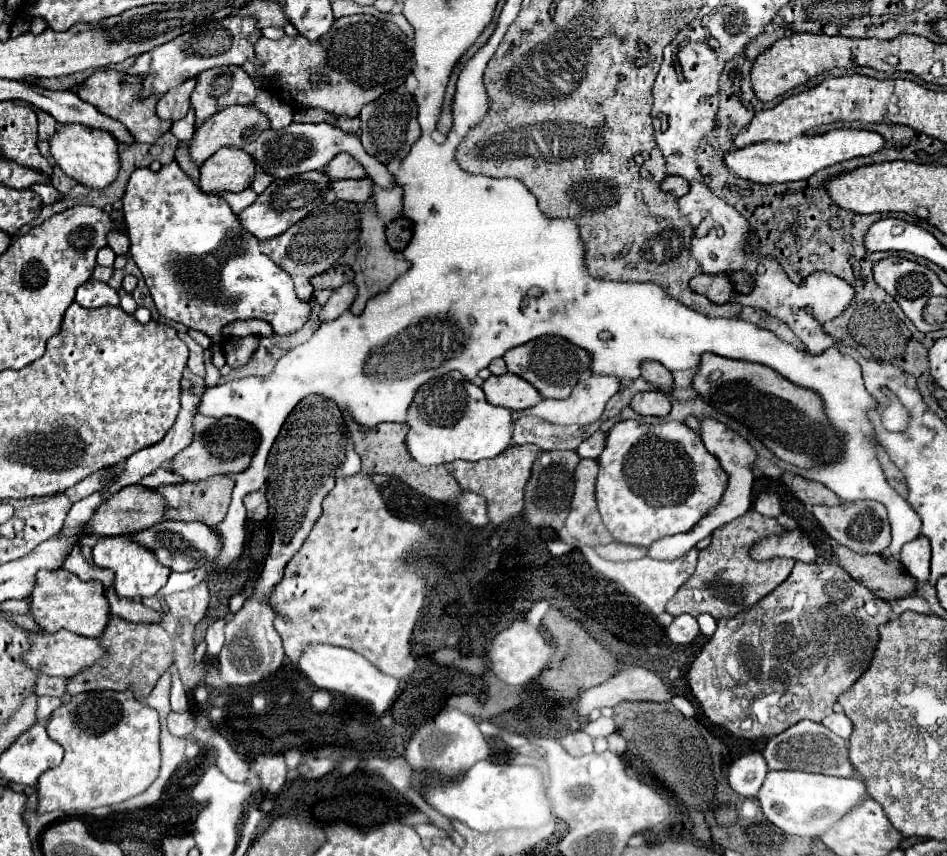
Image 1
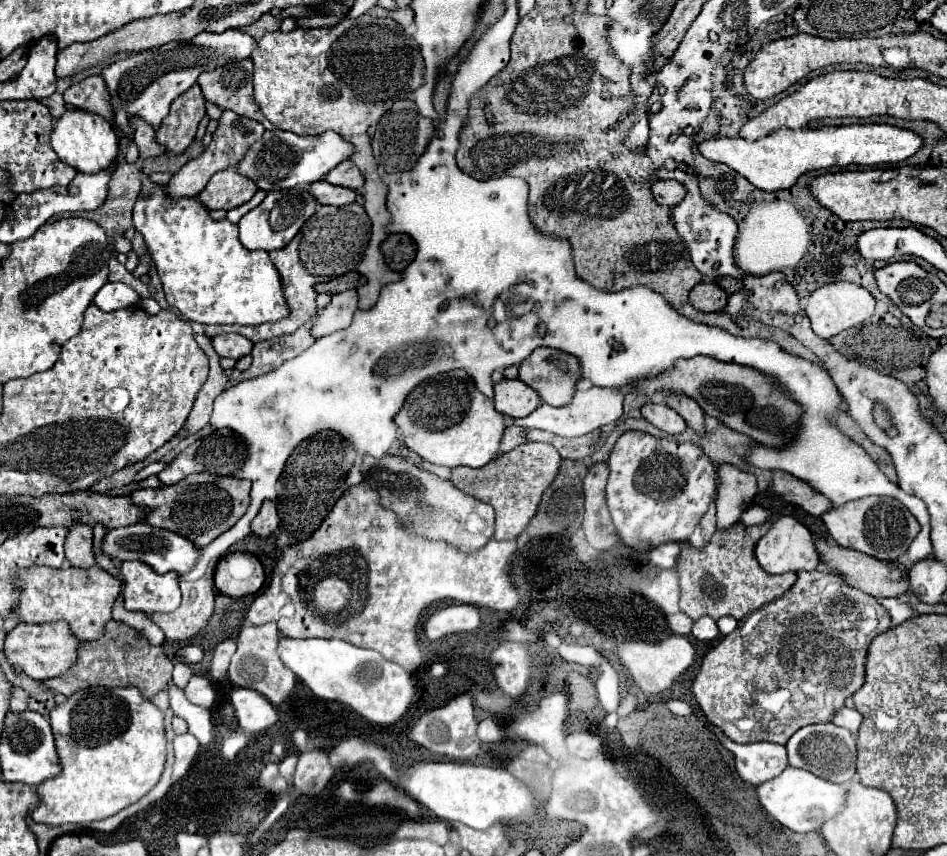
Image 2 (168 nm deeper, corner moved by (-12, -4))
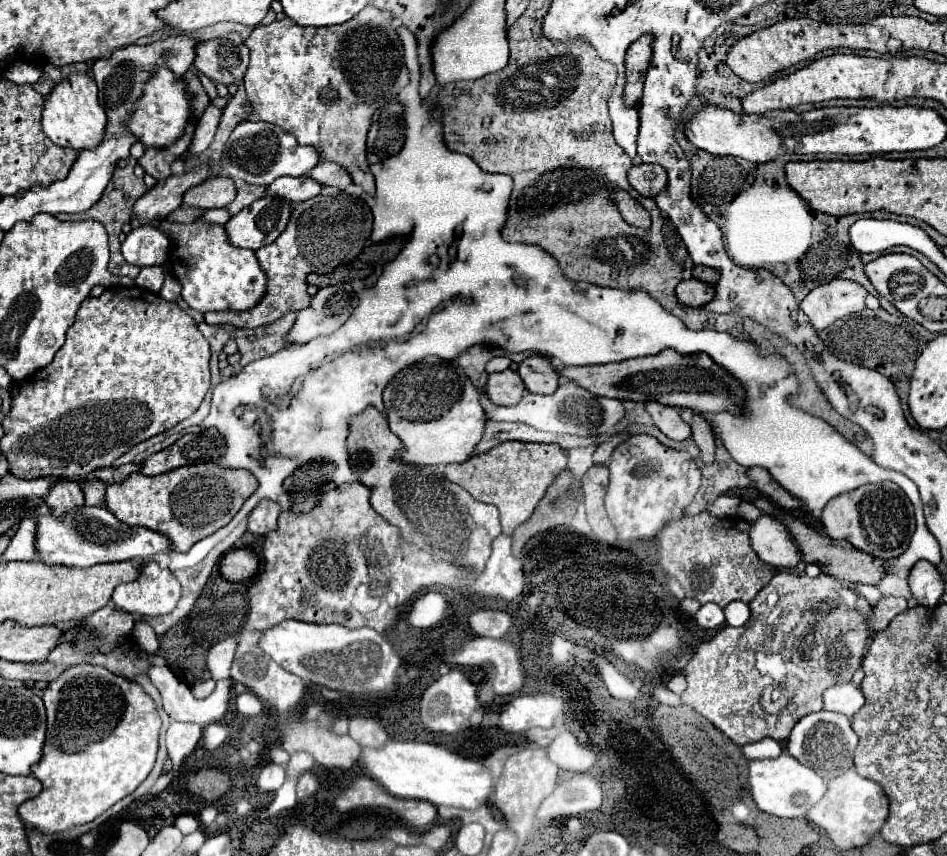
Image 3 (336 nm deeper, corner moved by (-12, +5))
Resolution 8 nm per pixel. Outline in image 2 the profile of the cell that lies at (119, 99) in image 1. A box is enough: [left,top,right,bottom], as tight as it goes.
[134,123,164,159]

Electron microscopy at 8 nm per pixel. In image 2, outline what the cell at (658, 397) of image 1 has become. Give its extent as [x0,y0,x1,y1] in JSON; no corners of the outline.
[642,403,686,435]

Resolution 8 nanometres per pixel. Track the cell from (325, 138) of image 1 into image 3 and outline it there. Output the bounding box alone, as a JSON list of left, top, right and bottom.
[220,120,320,186]

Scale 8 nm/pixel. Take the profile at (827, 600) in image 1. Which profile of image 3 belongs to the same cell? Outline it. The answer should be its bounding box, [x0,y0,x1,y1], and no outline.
[682,568,872,746]

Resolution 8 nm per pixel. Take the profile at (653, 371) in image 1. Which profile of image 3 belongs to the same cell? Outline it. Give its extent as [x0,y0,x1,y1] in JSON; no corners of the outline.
[682,408,716,462]

